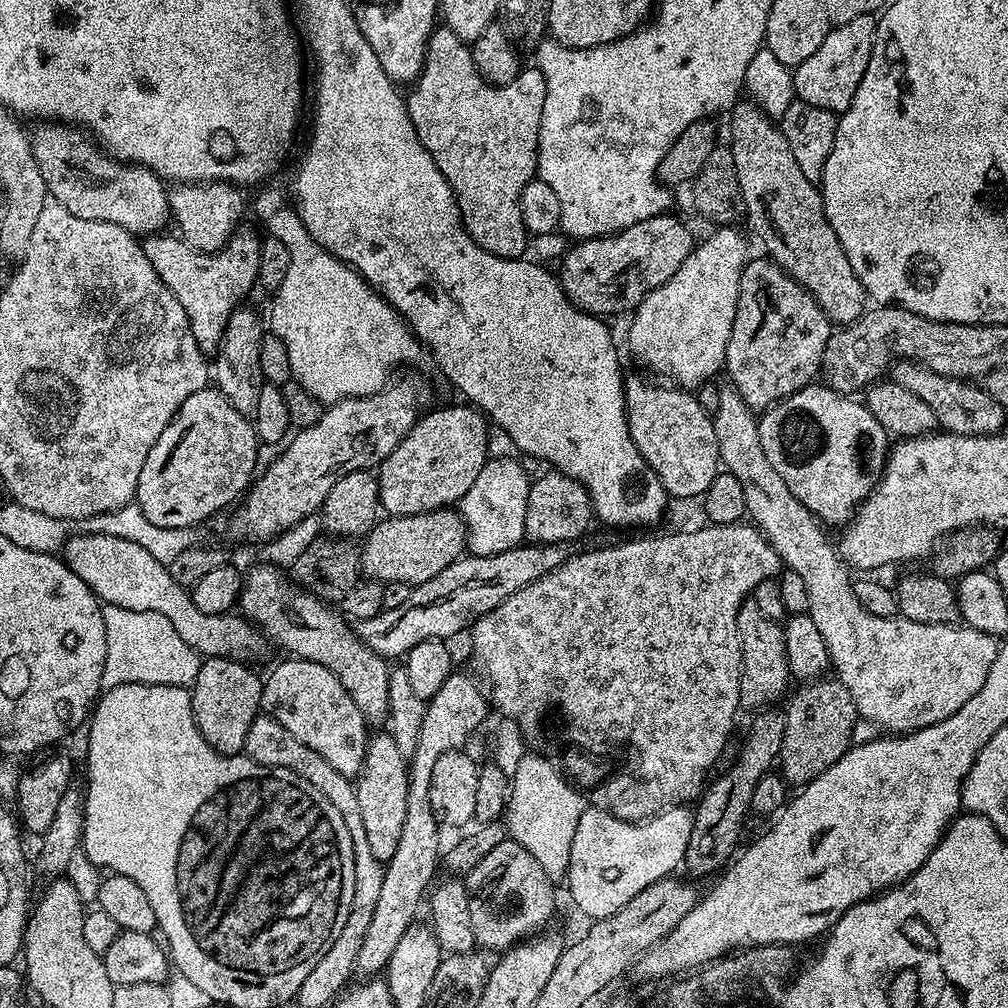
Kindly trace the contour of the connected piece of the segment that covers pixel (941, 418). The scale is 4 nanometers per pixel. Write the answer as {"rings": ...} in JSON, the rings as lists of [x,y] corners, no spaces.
{"rings":[[[896,360],[890,369],[890,378],[917,398],[922,398],[922,402],[934,410],[934,418],[943,431],[959,436],[994,436],[1005,427],[1006,410],[990,398],[987,387],[976,385],[979,383],[934,374],[934,370],[915,364],[913,360]]]}

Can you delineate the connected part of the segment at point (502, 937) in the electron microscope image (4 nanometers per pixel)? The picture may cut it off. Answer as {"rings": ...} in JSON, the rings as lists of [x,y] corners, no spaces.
{"rings":[[[506,838],[498,846],[494,846],[494,850],[490,850],[490,854],[486,854],[486,858],[482,858],[482,862],[478,862],[478,866],[474,866],[474,870],[467,873],[466,885],[476,943],[481,949],[493,948],[496,954],[503,954],[521,940],[545,931],[551,925],[548,923],[556,912],[556,892],[552,889],[555,888],[554,882],[548,877],[546,870],[542,870],[538,858],[534,858],[530,850],[526,850],[511,838]]]}

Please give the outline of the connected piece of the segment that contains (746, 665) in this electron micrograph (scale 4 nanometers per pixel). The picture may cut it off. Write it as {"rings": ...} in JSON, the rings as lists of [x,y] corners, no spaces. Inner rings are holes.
{"rings":[[[745,602],[738,610],[738,630],[740,631],[740,645],[742,646],[742,670],[740,671],[741,709],[760,710],[765,706],[775,705],[772,704],[775,700],[782,699],[781,701],[783,701],[785,699],[784,691],[788,688],[788,680],[790,681],[783,627],[777,621],[766,618],[766,614],[762,614],[762,610],[758,610],[758,606],[754,606],[751,602]]]}

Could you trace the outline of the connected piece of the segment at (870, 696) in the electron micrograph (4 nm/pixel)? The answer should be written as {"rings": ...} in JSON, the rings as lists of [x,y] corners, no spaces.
{"rings":[[[731,386],[721,387],[718,410],[711,413],[711,418],[714,422],[714,434],[718,438],[721,465],[730,474],[734,474],[738,482],[742,482],[742,491],[746,494],[747,519],[763,532],[774,551],[780,555],[783,567],[787,571],[802,574],[802,582],[806,582],[806,594],[810,594],[806,615],[814,618],[814,626],[818,626],[818,631],[822,633],[831,667],[834,672],[836,668],[835,675],[842,686],[850,690],[850,698],[854,698],[857,713],[877,729],[887,730],[892,734],[907,734],[937,724],[940,720],[950,718],[950,714],[962,710],[962,706],[966,706],[966,702],[970,702],[970,698],[974,698],[974,694],[982,690],[982,682],[986,682],[990,674],[990,666],[998,647],[997,637],[982,634],[967,626],[923,624],[903,618],[887,620],[866,611],[854,594],[853,581],[848,580],[849,569],[838,555],[837,549],[835,552],[828,545],[823,532],[825,529],[812,512],[806,510],[806,506],[802,506],[798,498],[794,498],[794,494],[790,494],[790,486],[782,482],[778,470],[770,466],[766,450],[762,450],[757,413],[746,406],[742,394],[738,394],[738,390]]]}

